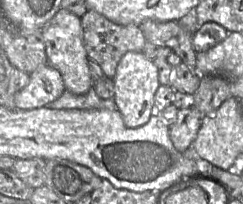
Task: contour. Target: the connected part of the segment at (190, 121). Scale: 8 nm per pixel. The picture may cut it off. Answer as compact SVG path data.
M194 107L180 108L177 120L170 126L170 138L175 149L192 154L192 145L202 124L202 114Z

